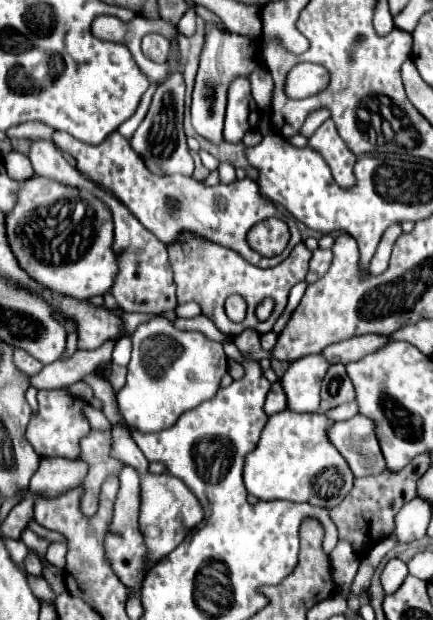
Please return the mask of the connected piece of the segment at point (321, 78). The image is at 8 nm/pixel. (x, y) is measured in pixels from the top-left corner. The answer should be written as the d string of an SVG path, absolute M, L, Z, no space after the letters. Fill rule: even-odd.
M296 64L286 78L286 94L290 98L308 98L322 92L330 84L330 74L318 64Z

